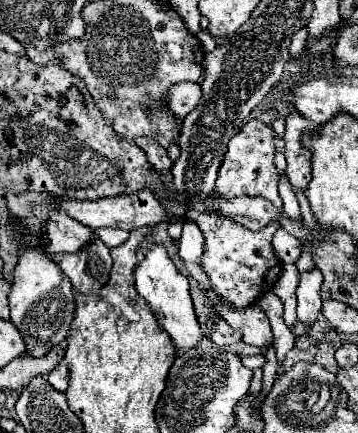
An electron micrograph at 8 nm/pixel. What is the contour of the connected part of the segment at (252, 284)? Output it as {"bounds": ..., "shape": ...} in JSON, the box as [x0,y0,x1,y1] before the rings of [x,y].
{"bounds":[187,211,283,311],"shape":[[[187,211],[187,217],[191,217],[191,221],[201,229],[205,237],[201,267],[203,267],[203,273],[211,281],[211,289],[205,291],[205,297],[211,309],[215,309],[223,301],[231,305],[233,309],[241,311],[245,307],[255,305],[261,295],[273,289],[283,269],[283,263],[273,253],[273,245],[271,245],[273,235],[279,229],[279,225],[271,223],[263,227],[261,231],[249,231],[249,229],[243,229],[241,225],[235,225],[233,221],[223,221],[221,217],[215,217],[211,213]]]}

